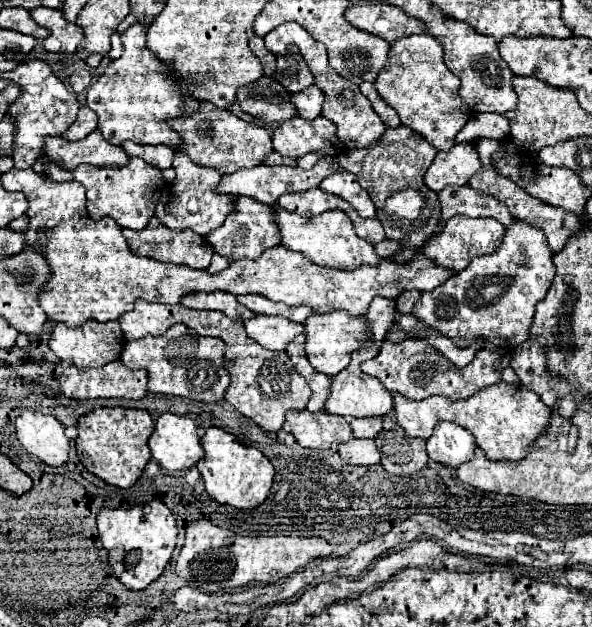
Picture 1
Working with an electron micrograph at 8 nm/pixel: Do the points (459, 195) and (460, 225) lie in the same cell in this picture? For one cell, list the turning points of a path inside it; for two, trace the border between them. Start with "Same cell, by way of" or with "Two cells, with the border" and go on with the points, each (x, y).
Two cells, with the border (435, 233), (439, 233), (442, 230), (442, 227), (444, 227), (445, 222), (449, 218), (454, 218), (458, 215), (471, 218), (495, 218), (506, 229)

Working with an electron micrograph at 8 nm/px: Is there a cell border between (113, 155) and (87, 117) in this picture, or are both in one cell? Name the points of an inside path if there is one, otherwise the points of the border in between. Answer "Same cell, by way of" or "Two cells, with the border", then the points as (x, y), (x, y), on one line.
Two cells, with the border (63, 135), (63, 138), (66, 138), (68, 141), (79, 141), (83, 140), (83, 138), (86, 138), (91, 132), (93, 132), (93, 130), (98, 129)

